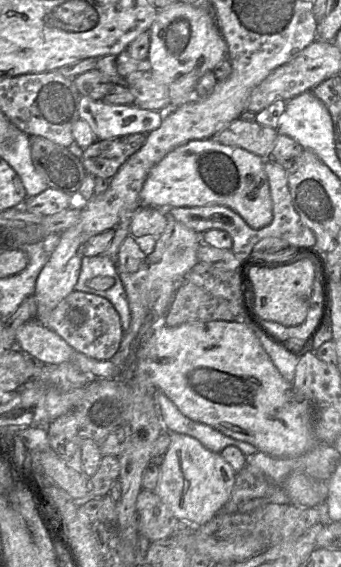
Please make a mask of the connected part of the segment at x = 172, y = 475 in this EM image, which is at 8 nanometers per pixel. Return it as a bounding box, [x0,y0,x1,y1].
[155,432,236,526]

